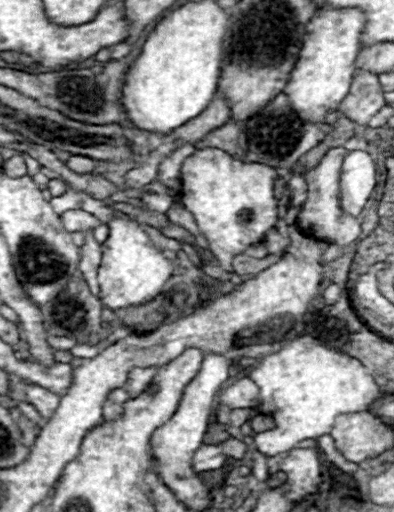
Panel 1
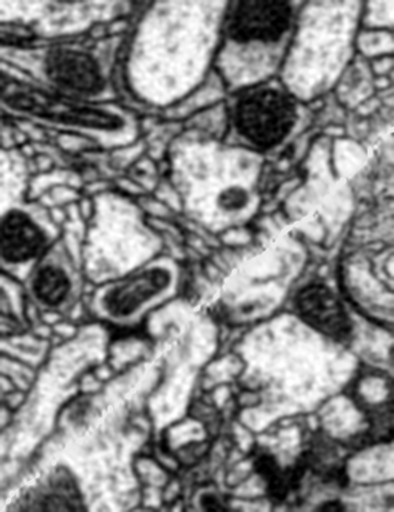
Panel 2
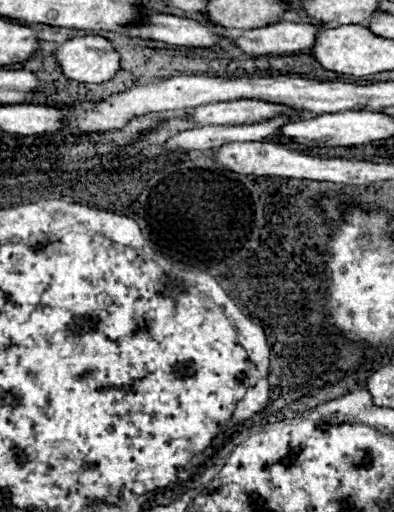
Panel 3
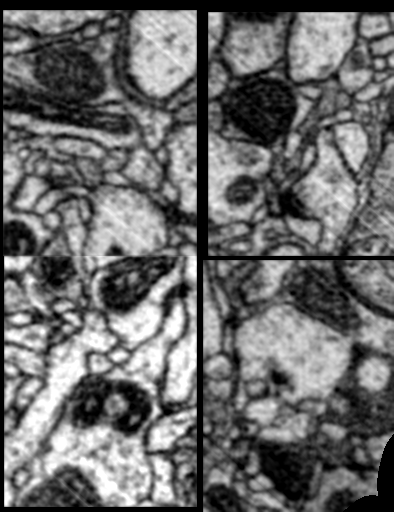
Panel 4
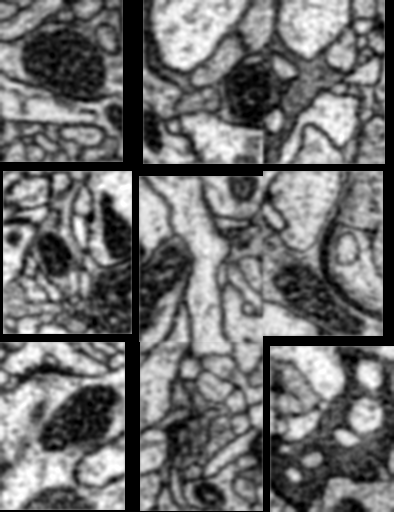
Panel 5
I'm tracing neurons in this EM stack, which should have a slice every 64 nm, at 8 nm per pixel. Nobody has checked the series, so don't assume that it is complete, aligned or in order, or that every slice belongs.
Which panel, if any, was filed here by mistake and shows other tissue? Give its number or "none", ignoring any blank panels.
3

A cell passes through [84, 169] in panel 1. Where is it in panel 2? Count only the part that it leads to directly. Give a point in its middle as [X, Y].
[70, 142]

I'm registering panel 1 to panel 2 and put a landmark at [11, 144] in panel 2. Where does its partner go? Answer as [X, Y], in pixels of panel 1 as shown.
[23, 170]

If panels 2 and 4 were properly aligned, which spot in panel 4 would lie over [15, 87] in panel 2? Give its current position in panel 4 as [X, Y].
[7, 92]

